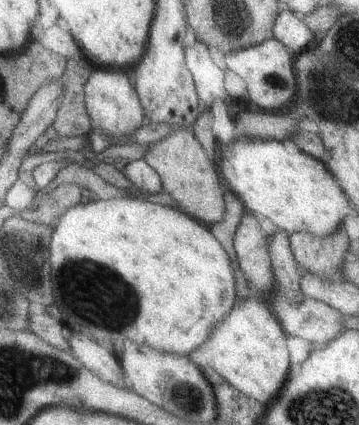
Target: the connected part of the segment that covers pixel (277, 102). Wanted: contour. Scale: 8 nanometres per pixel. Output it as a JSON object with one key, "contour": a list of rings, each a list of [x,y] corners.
{"contour":[[[265,40],[261,44],[231,50],[223,54],[225,68],[231,70],[237,78],[243,80],[247,88],[247,98],[255,106],[263,108],[265,112],[277,112],[281,106],[293,106],[297,96],[297,82],[295,82],[295,56],[277,40]]]}

